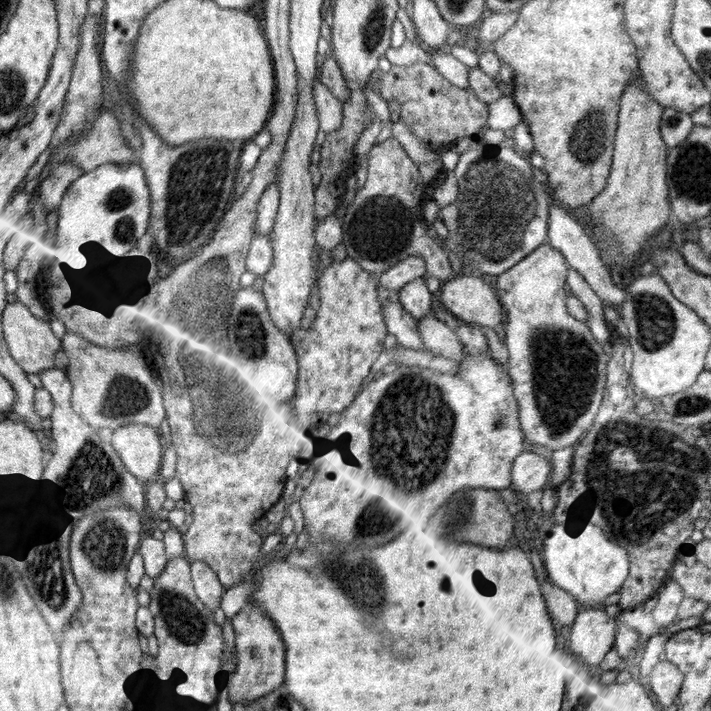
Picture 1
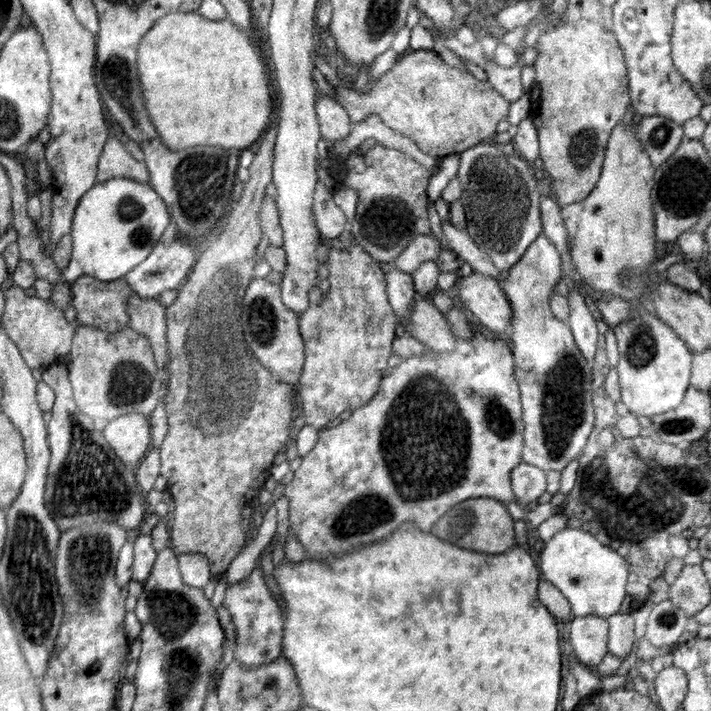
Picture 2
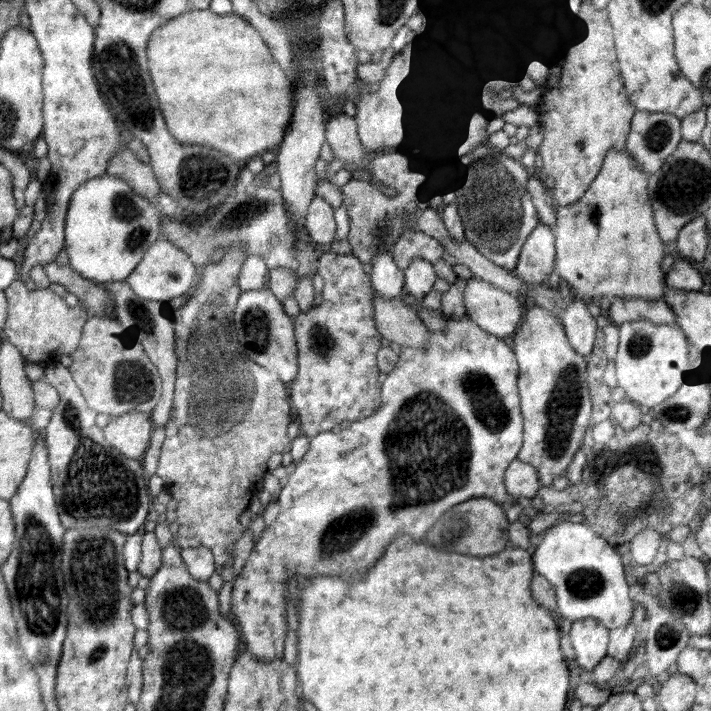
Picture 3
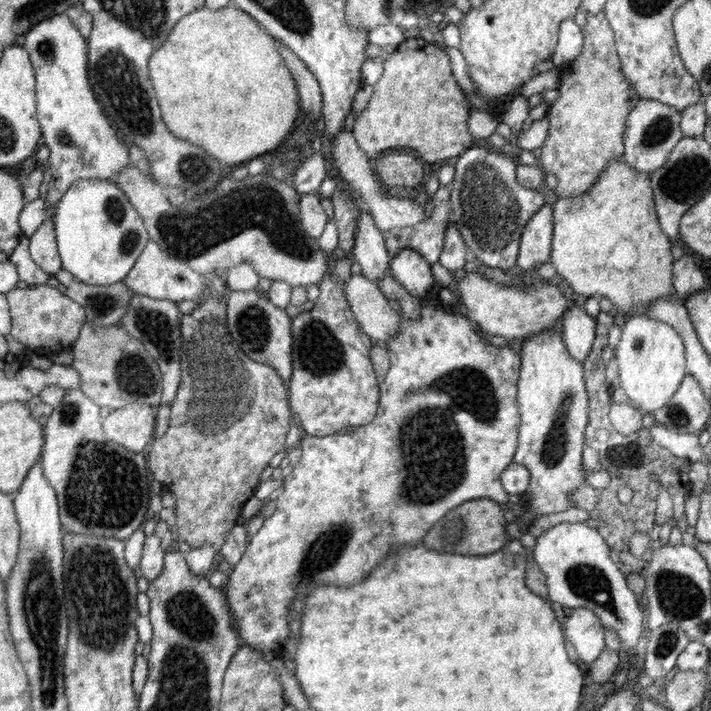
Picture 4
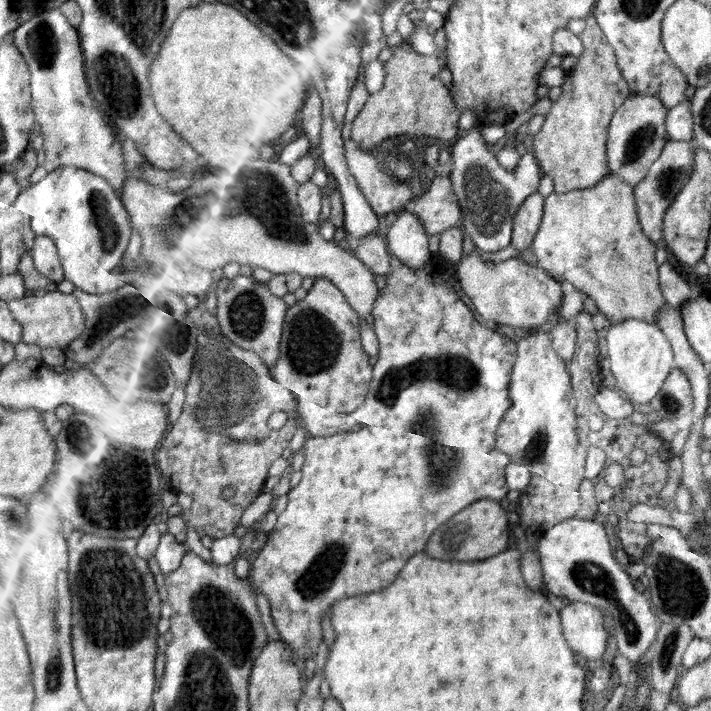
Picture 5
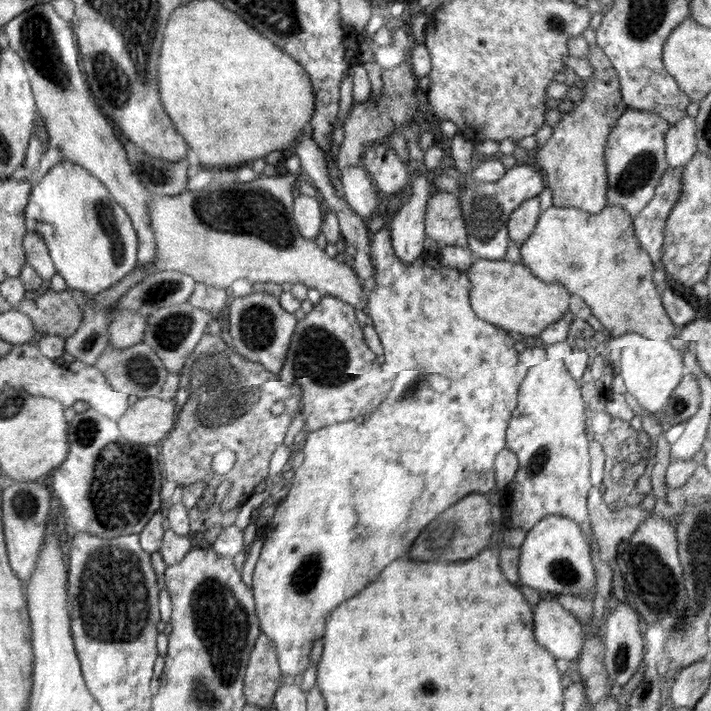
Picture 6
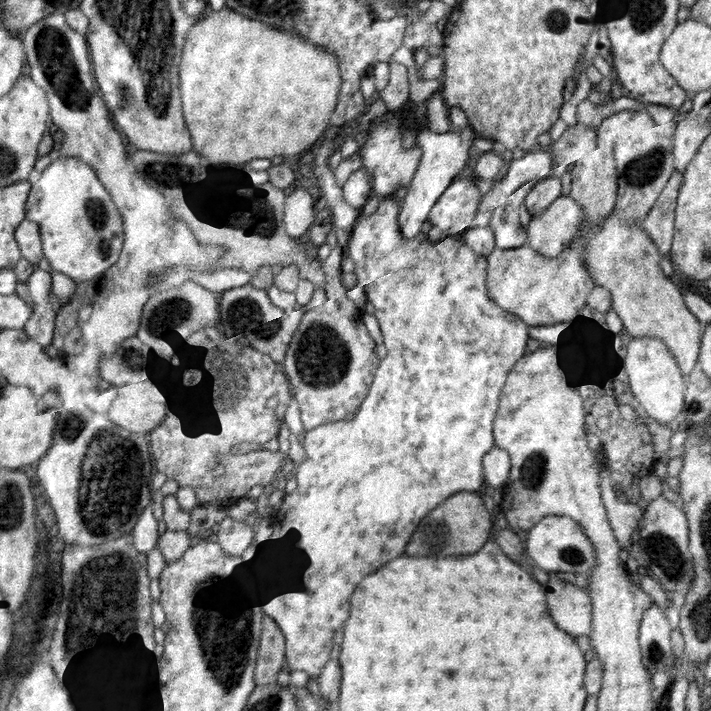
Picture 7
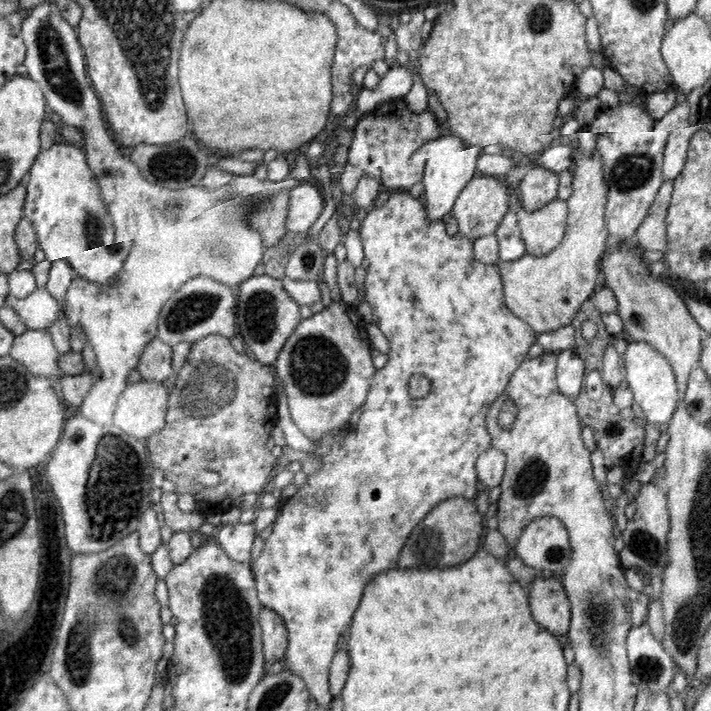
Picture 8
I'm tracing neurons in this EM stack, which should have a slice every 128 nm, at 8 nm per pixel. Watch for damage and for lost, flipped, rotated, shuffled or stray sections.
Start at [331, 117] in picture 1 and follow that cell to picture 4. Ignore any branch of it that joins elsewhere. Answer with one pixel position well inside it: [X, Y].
[388, 214]

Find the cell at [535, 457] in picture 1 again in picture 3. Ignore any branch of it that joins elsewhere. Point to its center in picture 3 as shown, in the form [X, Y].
[522, 482]

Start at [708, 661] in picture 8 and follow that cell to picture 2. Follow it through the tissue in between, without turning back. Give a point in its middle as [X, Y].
[671, 686]

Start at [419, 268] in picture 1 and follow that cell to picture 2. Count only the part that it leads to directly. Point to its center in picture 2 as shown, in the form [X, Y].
[426, 248]

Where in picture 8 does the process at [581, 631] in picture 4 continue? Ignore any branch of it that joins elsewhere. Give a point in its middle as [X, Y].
[549, 605]

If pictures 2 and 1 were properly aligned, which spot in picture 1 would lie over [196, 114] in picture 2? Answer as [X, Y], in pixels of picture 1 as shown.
[206, 102]

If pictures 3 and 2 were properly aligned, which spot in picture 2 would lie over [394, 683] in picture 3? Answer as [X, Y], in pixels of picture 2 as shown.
[397, 679]

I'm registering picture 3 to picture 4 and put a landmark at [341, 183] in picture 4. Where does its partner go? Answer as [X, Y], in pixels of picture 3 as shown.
[347, 181]

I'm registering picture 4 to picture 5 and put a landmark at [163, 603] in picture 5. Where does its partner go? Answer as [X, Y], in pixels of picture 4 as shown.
[148, 609]

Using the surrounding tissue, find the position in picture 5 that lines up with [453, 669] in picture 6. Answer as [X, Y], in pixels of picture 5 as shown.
[472, 664]

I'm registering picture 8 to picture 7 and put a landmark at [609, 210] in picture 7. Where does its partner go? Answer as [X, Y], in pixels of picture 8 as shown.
[607, 211]

